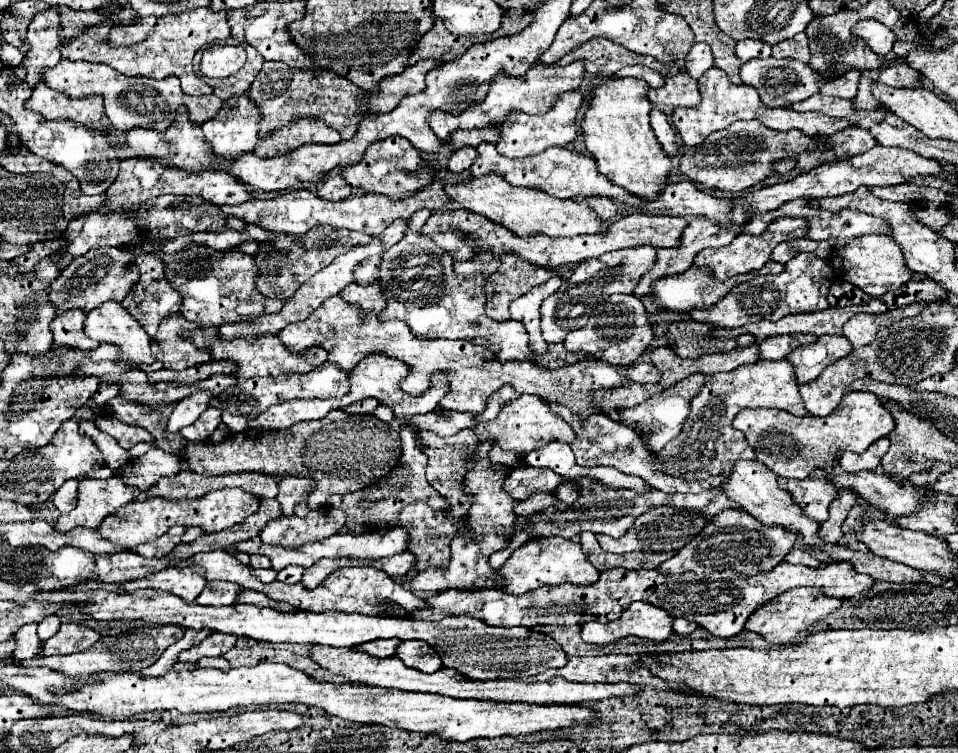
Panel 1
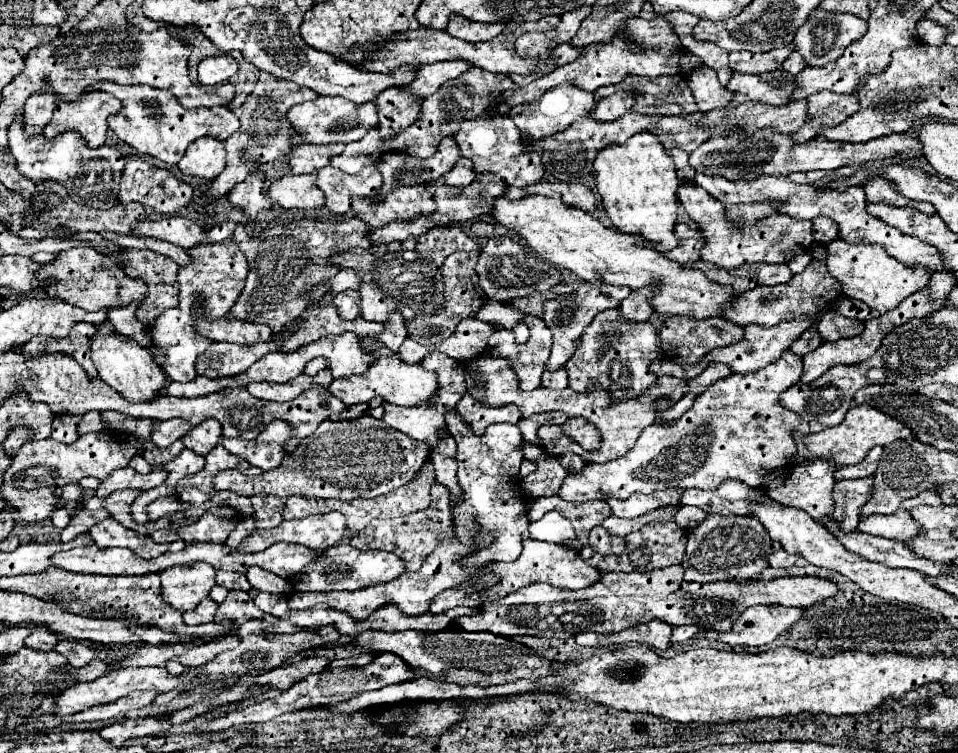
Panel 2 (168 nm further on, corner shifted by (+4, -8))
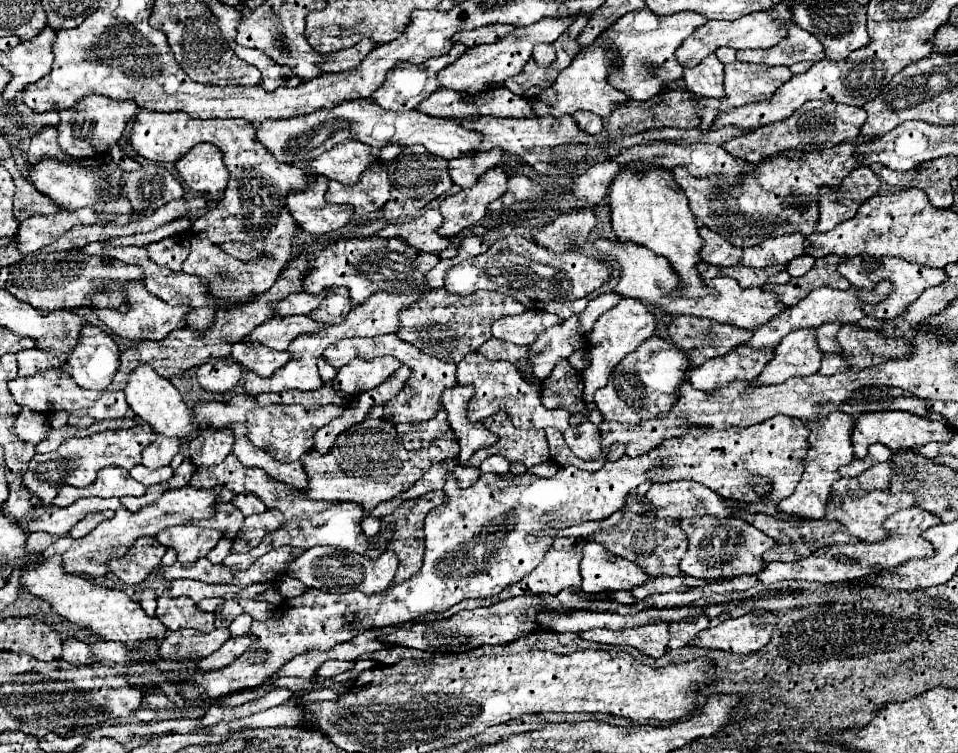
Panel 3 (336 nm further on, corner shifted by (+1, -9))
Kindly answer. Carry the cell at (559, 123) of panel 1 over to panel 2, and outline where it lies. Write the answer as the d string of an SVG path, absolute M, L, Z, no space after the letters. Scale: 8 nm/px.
M559 84L551 90L547 90L537 102L527 102L527 104L519 104L515 106L509 116L513 118L513 122L517 124L517 128L521 128L529 138L545 138L545 136L551 136L555 132L561 132L565 130L567 126L571 126L571 122L575 118L581 118L581 116L587 116L591 110L595 108L595 94L593 92L585 92L585 90L579 90L575 84Z

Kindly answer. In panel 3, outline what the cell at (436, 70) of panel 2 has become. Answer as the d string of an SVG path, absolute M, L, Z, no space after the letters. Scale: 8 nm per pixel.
M560 17L560 19L540 19L538 23L530 27L516 27L510 31L504 39L492 45L478 45L470 47L462 57L456 59L450 67L444 67L438 73L438 83L442 83L444 89L454 89L454 91L470 91L470 93L480 93L492 87L502 87L504 81L512 75L518 75L524 67L524 63L530 59L532 49L542 43L554 43L568 27L570 17Z

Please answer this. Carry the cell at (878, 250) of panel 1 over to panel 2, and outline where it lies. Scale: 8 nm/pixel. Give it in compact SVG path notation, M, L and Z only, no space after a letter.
M835 238L827 244L827 260L825 260L829 274L835 276L843 284L843 294L853 300L865 302L869 308L885 314L895 310L907 296L921 290L929 282L929 272L923 266L909 268L895 258L891 258L883 246L875 244L849 244L841 238Z

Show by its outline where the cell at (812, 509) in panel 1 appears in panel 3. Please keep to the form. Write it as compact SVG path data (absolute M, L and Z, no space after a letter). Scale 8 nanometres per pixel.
M834 411L830 413L824 421L816 421L816 423L806 423L810 427L810 437L808 437L808 455L806 455L806 469L802 473L800 483L796 485L794 493L782 501L776 503L778 511L790 513L790 515L804 515L810 519L822 519L826 515L826 503L830 501L830 487L834 481L840 479L838 469L844 463L850 463L854 459L854 451L852 451L852 443L850 443L850 431L852 431L852 417L842 413L842 411Z

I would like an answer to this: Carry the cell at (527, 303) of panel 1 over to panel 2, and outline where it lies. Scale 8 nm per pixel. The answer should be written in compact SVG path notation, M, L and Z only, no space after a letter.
M525 316L523 320L531 330L531 340L527 340L515 352L515 374L521 390L535 390L541 386L543 366L551 352L551 330L541 318Z

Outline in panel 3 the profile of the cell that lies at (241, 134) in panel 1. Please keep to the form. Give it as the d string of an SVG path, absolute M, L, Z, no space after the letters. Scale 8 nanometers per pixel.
M198 143L180 161L176 161L176 171L188 183L190 189L204 193L208 199L220 199L228 183L228 169L212 143Z

